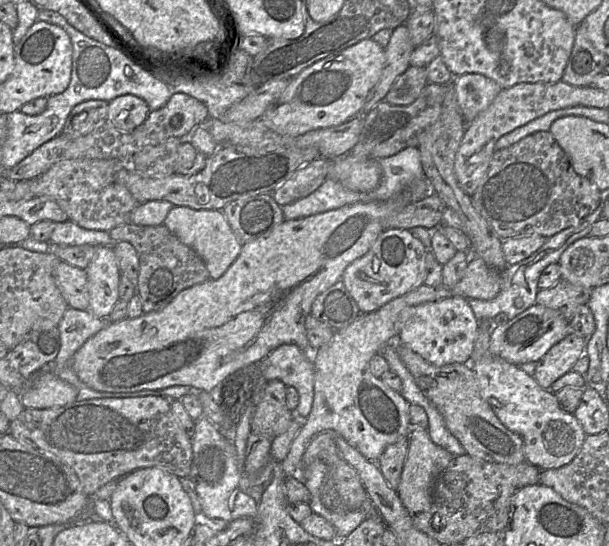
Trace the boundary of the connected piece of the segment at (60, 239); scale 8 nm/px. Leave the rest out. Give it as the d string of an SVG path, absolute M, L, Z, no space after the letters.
M67 220L55 223L51 234L50 245L92 245L92 246L115 246L116 242L110 237L109 232L102 230L88 230L76 223Z

